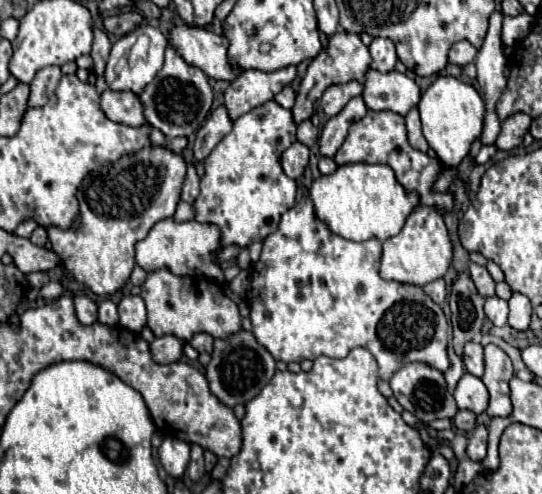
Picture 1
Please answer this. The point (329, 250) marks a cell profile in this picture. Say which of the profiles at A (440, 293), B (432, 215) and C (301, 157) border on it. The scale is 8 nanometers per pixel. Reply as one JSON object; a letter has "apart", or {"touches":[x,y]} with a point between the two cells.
{"A":{"touches":[430,298]},"B":{"touches":[391,279]},"C":"apart"}

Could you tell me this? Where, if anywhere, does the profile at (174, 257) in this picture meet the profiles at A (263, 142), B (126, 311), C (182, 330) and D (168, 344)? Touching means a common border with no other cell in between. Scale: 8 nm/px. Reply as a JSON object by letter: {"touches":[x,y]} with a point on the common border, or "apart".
{"A":{"touches":[214,225]},"B":"apart","C":{"touches":[187,275]},"D":"apart"}

